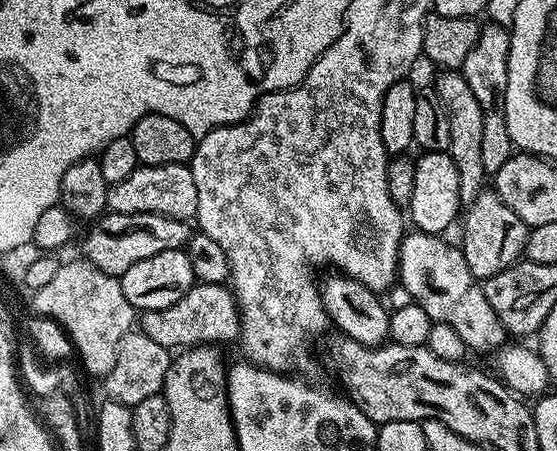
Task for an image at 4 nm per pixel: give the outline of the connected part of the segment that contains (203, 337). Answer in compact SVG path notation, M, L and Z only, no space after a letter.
M197 282L171 308L146 310L140 315L139 329L155 344L163 344L170 352L194 346L211 346L221 342L238 341L241 332L241 312L237 308L237 299L230 287L225 284L207 284Z

